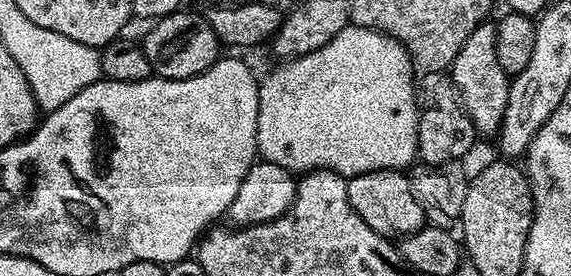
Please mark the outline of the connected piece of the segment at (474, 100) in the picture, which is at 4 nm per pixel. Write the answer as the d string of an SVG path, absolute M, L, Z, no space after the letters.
M492 22L480 23L463 41L463 49L455 57L451 68L453 86L457 88L459 102L471 117L478 136L496 136L501 130L501 122L509 100L510 76L506 75L503 65L499 65L499 57L495 57L496 26Z

